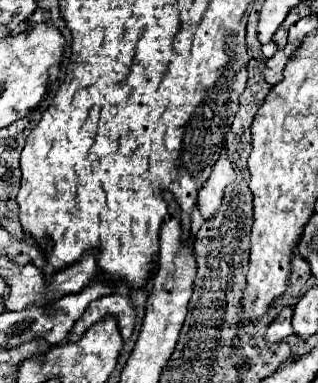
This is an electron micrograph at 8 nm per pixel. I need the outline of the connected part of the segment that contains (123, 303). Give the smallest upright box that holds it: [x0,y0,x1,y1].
[67,293,135,341]

